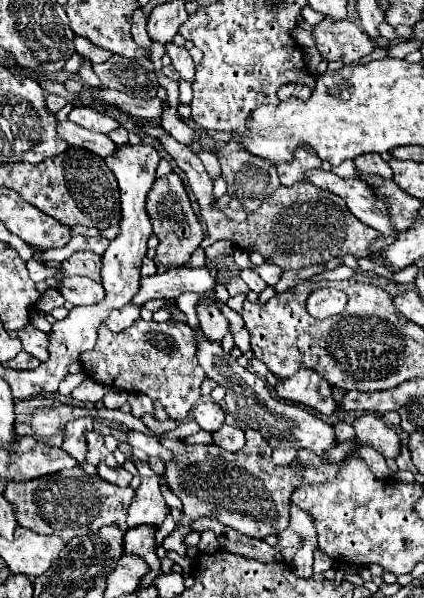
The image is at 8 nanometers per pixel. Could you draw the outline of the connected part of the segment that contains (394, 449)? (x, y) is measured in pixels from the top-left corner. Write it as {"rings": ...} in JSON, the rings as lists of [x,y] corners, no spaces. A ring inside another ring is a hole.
{"rings":[[[362,414],[352,422],[360,444],[372,446],[384,458],[396,458],[400,452],[400,438],[392,426],[388,426],[380,416]]]}

